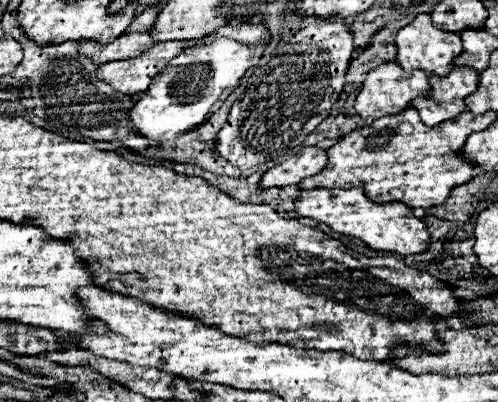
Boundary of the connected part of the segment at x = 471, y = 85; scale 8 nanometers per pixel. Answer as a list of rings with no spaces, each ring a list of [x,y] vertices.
[[[454,66],[448,76],[430,74],[432,96],[418,96],[412,100],[412,106],[420,112],[420,118],[428,124],[440,124],[464,112],[464,98],[476,90],[478,72],[468,66]]]

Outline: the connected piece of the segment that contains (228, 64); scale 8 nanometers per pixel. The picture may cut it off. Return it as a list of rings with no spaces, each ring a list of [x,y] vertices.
[[[242,22],[238,26],[224,24],[214,34],[200,38],[180,56],[182,64],[176,64],[176,60],[170,62],[164,72],[152,80],[148,92],[136,100],[130,112],[132,130],[156,142],[164,142],[196,128],[206,116],[222,106],[228,94],[240,84],[246,70],[260,62],[268,42],[270,32],[264,22]]]

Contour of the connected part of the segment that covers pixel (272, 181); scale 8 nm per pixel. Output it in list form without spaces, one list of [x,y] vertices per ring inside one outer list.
[[[304,146],[296,154],[292,154],[288,160],[270,168],[262,176],[260,186],[262,188],[272,188],[272,186],[280,188],[280,186],[290,186],[290,184],[296,186],[304,178],[322,172],[322,168],[326,168],[326,150],[318,146]]]

